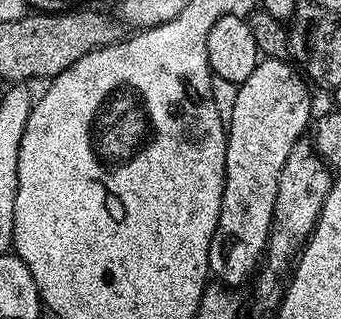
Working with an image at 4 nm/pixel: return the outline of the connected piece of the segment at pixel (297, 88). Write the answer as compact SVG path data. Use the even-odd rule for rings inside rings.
M273 57L257 60L254 71L250 71L250 79L239 82L238 99L234 99L234 111L226 123L228 142L222 207L208 252L209 274L225 287L237 287L236 285L242 284L244 280L247 282L253 276L254 270L263 258L264 250L268 247L274 203L278 195L278 179L282 175L286 155L290 155L294 143L305 136L304 128L307 125L309 128L314 117L312 97L308 94L308 89L310 90L309 82L301 76L295 64Z

